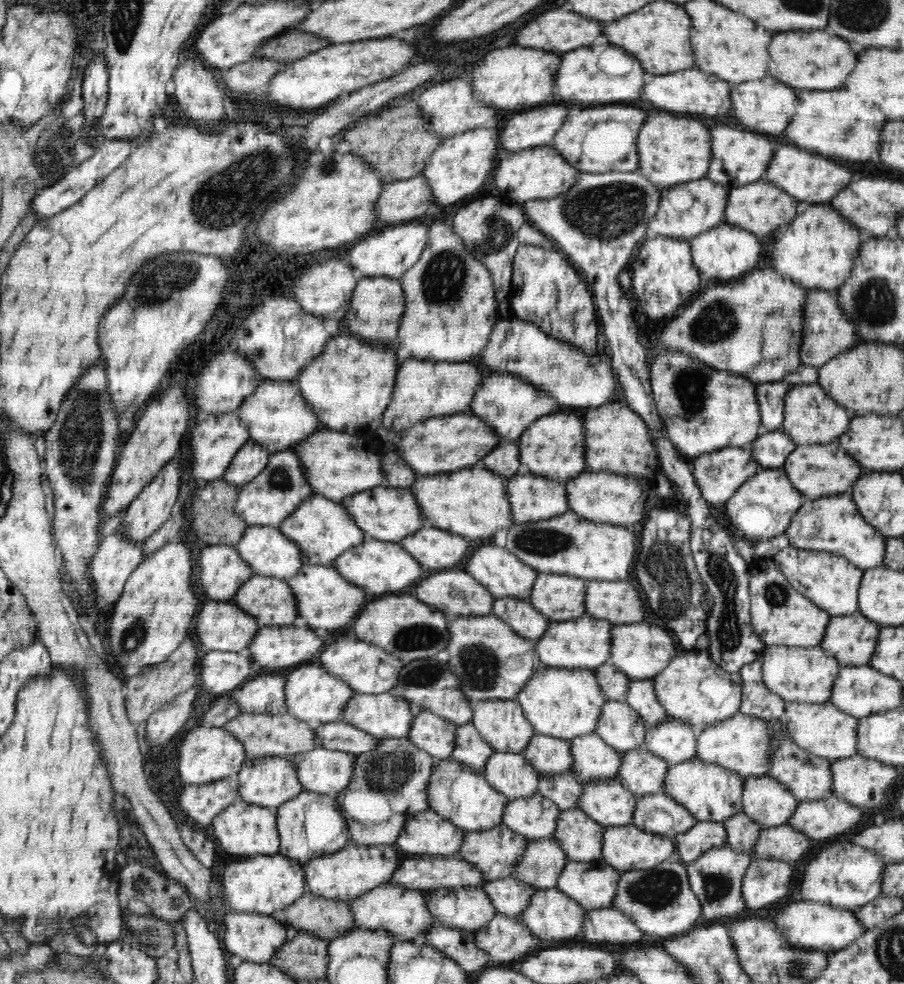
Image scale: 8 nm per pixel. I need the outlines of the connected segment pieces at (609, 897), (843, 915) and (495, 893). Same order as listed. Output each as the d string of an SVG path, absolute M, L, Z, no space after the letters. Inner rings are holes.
M602 859L588 862L567 861L557 878L557 888L566 896L577 900L586 911L608 908L616 894L619 874L620 871L608 866Z
M798 900L795 904L788 904L782 912L778 912L774 923L776 923L776 929L782 933L791 946L828 953L846 948L867 931L860 920L854 917L852 910L815 901L809 902L809 900L808 902Z
M513 876L484 882L482 889L496 914L504 917L521 915L526 910L530 897L536 892L530 885L516 880Z

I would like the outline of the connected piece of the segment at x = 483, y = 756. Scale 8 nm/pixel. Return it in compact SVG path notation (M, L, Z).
M472 722L457 725L455 730L455 747L451 757L458 762L482 772L493 748L482 738Z

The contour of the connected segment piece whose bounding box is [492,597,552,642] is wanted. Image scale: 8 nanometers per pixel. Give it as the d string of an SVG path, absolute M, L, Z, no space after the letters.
M502 597L495 599L492 614L512 627L518 636L536 642L546 632L552 622L540 614L528 600Z

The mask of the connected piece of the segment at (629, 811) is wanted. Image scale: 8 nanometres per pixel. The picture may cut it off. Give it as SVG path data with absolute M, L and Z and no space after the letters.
M618 780L587 782L580 796L578 808L594 823L608 827L622 827L632 824L638 798Z

